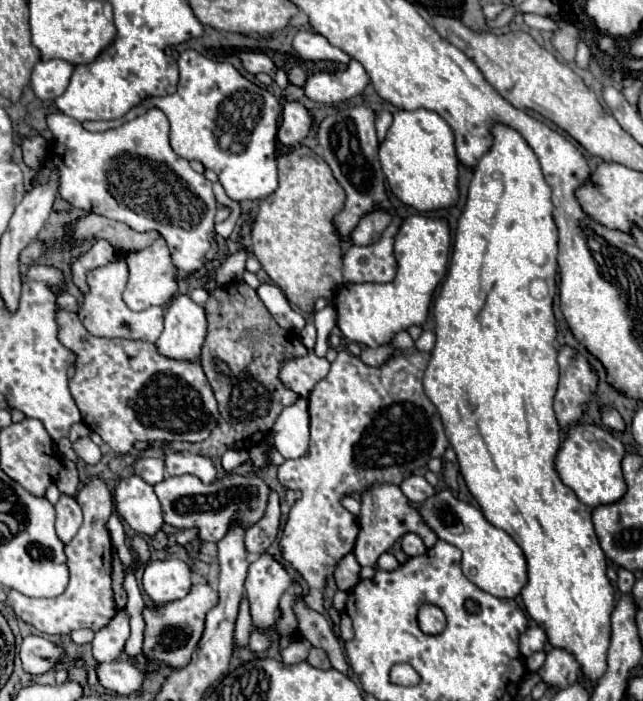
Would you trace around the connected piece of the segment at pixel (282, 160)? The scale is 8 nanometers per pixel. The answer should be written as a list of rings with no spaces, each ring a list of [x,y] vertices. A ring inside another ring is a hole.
[[[303,145],[295,147],[291,153],[281,155],[277,163],[279,163],[279,187],[259,205],[259,213],[251,225],[249,251],[259,259],[261,267],[267,271],[271,281],[281,287],[291,305],[297,305],[305,313],[313,313],[315,301],[319,297],[329,299],[333,295],[333,289],[343,281],[341,239],[333,223],[333,217],[341,211],[341,203],[345,203],[345,191],[335,181],[329,165],[309,147]]]

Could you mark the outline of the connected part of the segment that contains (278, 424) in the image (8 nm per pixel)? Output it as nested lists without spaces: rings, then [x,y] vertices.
[[[297,399],[285,407],[271,429],[275,447],[285,459],[297,459],[307,453],[309,447],[309,409],[307,399]]]

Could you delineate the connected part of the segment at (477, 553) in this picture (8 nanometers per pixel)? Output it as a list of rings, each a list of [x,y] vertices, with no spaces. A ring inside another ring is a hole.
[[[437,491],[435,497],[413,507],[421,511],[427,525],[437,533],[439,539],[461,549],[463,575],[471,583],[501,599],[515,599],[523,591],[527,583],[527,563],[523,551],[503,529],[493,527],[477,507],[455,499],[449,491]]]

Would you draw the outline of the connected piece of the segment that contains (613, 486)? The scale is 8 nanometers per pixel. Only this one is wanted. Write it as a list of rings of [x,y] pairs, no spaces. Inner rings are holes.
[[[573,425],[567,439],[561,443],[561,449],[555,457],[555,469],[563,483],[575,491],[581,503],[589,507],[617,503],[625,493],[627,485],[621,473],[621,461],[627,455],[625,445],[607,429],[597,425]]]

